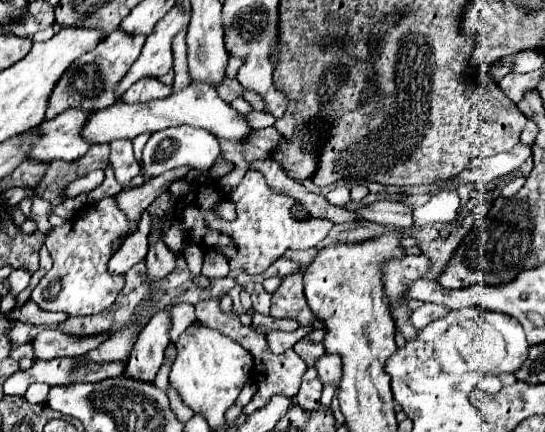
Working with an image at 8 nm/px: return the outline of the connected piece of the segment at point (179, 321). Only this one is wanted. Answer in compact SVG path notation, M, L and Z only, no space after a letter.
M189 303L175 306L171 312L171 329L169 336L172 343L178 341L179 335L196 319L195 307Z

